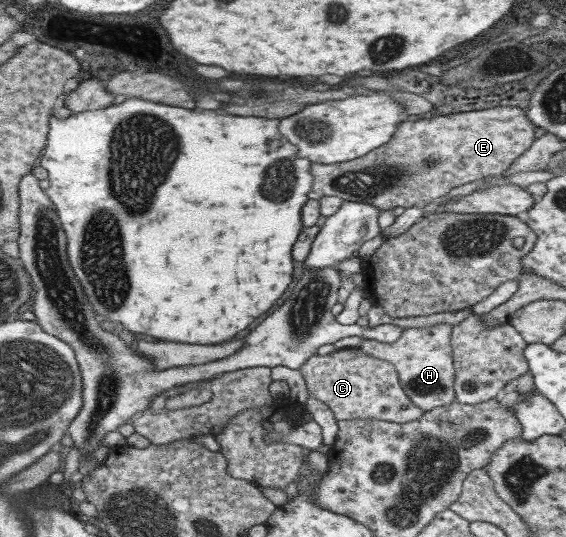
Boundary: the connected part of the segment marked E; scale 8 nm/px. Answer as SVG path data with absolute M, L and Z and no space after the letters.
M496 106L482 110L446 115L423 116L416 121L401 122L395 135L385 145L369 152L367 156L341 164L313 164L313 189L310 199L339 196L344 201L369 202L382 210L393 207L425 207L437 197L447 195L453 187L473 183L489 175L503 174L535 140L535 126L528 122L526 110L512 106Z

